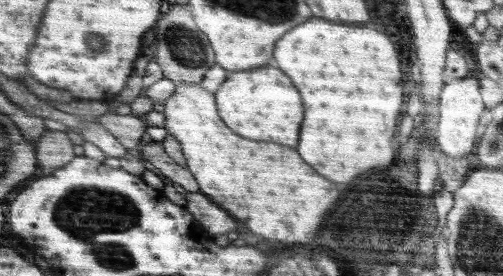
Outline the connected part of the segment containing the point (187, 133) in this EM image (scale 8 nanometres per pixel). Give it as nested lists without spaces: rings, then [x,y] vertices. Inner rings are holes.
[[[182,82],[175,87],[172,96],[159,106],[166,118],[164,127],[167,135],[180,141],[187,161],[186,167],[194,175],[200,192],[206,194],[216,205],[222,205],[222,209],[226,209],[228,213],[234,213],[234,217],[244,221],[244,225],[254,235],[260,235],[264,239],[276,239],[284,245],[312,241],[316,225],[320,229],[324,215],[332,207],[332,201],[336,201],[336,185],[332,185],[326,177],[314,173],[314,169],[304,163],[294,149],[270,141],[250,141],[230,131],[220,121],[216,113],[216,103],[216,93],[202,88],[199,83]]]

